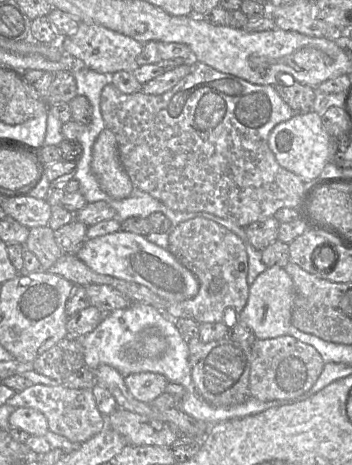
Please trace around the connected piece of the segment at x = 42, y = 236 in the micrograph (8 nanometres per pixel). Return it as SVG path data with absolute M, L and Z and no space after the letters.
M48 225L29 228L29 235L24 246L36 255L42 270L49 270L63 255L55 241L54 230Z

